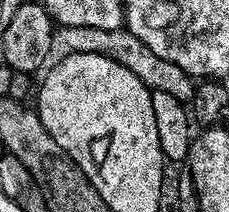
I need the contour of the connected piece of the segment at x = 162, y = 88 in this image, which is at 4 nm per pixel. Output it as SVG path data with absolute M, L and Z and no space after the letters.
M57 26L53 29L53 47L58 53L71 54L99 54L103 58L111 58L111 62L119 62L119 66L127 66L139 82L149 87L149 91L171 94L171 98L182 102L192 101L195 91L194 77L188 76L175 62L167 62L167 58L159 58L151 46L143 46L135 34L122 26L115 30L98 30L95 26Z

